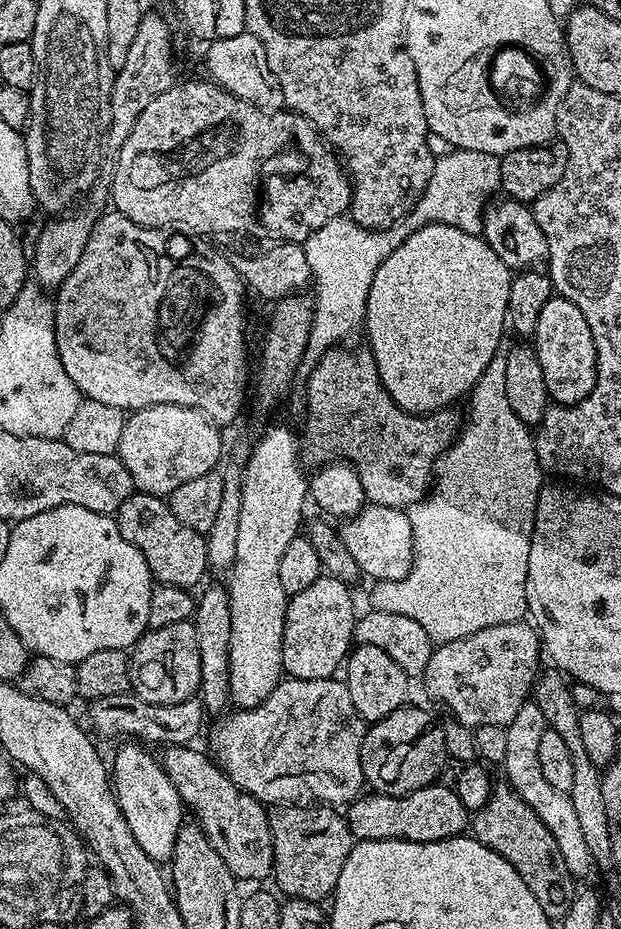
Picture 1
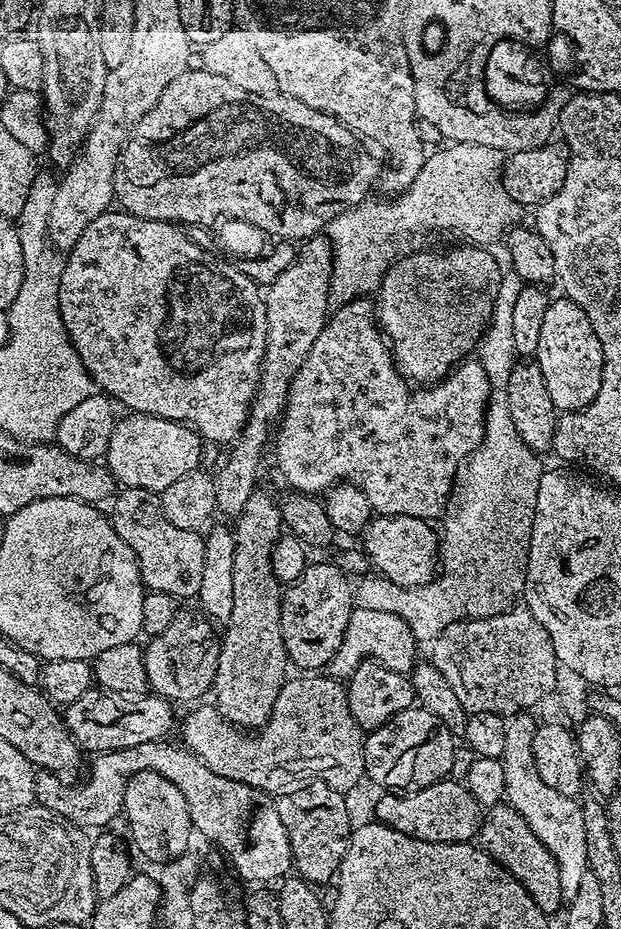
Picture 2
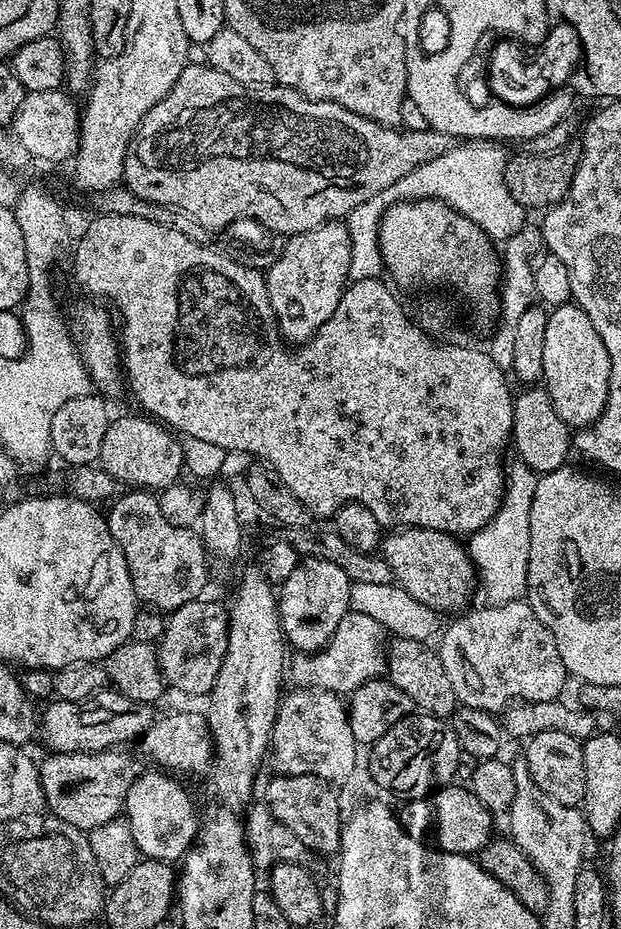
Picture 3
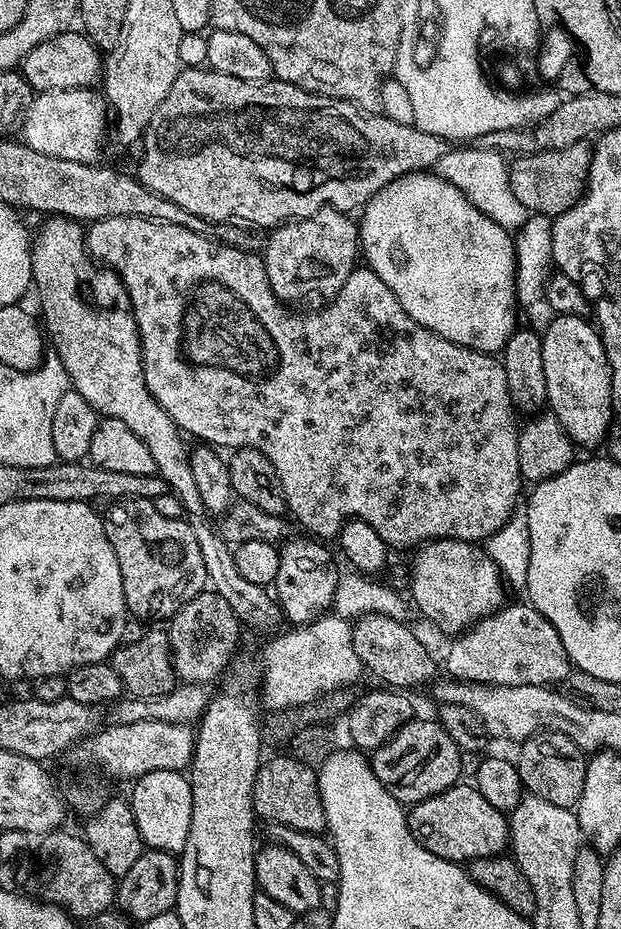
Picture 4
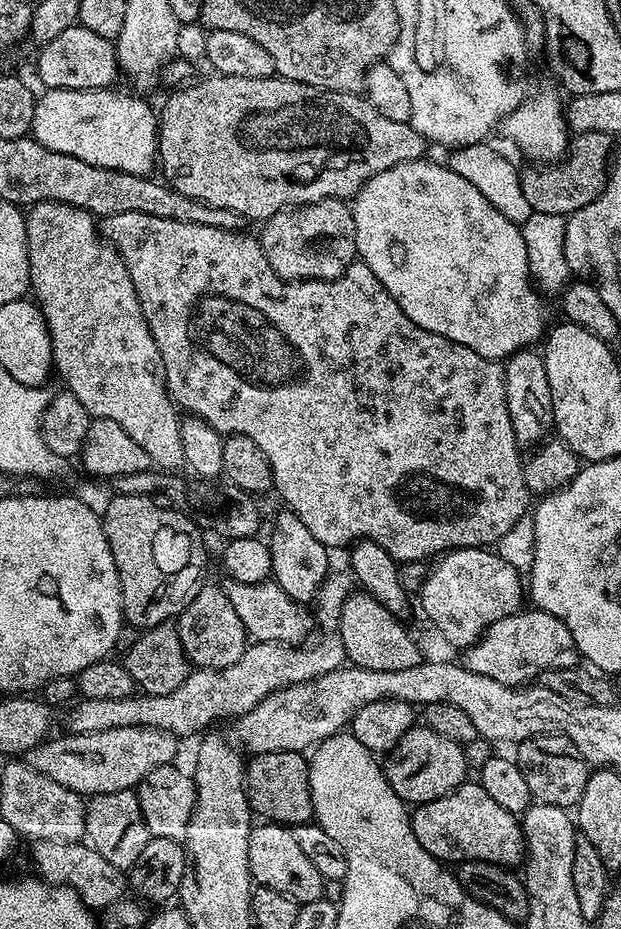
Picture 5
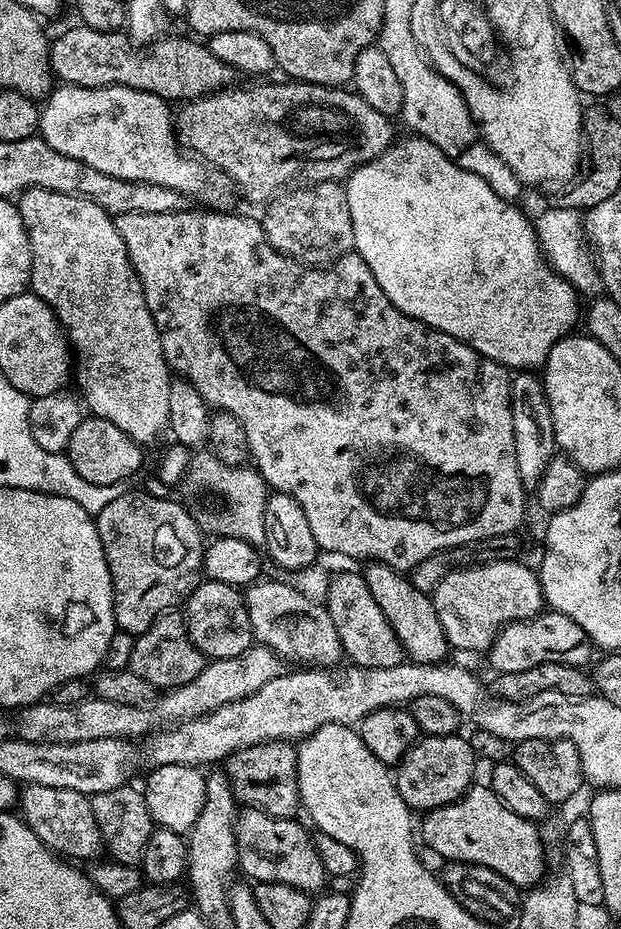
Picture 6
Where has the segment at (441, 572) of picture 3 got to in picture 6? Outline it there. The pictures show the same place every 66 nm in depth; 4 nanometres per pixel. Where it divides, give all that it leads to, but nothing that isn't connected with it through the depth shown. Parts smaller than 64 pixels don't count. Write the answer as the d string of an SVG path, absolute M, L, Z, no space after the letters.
M519 559L492 560L489 564L471 564L468 568L456 568L446 574L438 586L432 591L432 605L436 611L438 622L442 622L442 630L446 634L449 645L453 649L461 648L464 652L487 653L491 648L494 638L506 624L513 624L519 620L530 620L539 616L545 607L540 577L524 564L519 564Z

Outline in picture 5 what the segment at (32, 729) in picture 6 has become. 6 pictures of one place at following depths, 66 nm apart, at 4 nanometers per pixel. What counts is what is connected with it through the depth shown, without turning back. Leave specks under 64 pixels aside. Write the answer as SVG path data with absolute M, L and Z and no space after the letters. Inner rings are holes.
M317 631L315 635L295 646L275 644L270 641L249 643L242 658L234 666L225 668L196 668L189 671L186 682L170 694L133 694L126 698L85 700L73 703L67 709L69 733L94 734L98 730L114 730L122 726L142 726L169 732L183 738L195 732L211 729L215 720L223 716L239 718L258 706L262 698L274 694L280 688L289 688L302 682L310 682L322 674L345 667L346 657L339 631ZM212 724L212 725L211 725ZM204 728L204 729L203 729Z

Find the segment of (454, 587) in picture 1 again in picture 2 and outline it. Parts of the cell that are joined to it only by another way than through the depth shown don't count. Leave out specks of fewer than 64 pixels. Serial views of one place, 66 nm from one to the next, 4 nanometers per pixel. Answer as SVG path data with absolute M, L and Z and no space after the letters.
M511 270L505 271L496 288L496 297L492 300L492 317L478 345L478 359L482 370L486 370L488 381L492 387L492 396L488 400L488 413L484 419L484 437L471 456L464 461L459 473L458 483L454 488L456 509L443 521L442 539L440 540L439 559L442 571L428 584L421 588L403 588L386 579L364 578L355 585L354 600L359 607L366 610L385 611L386 614L397 615L406 622L416 636L417 641L431 642L441 636L448 626L460 620L482 620L496 614L507 612L521 599L524 591L524 571L528 565L528 547L534 522L534 510L538 506L538 482L546 471L540 465L541 457L522 438L518 438L518 430L514 430L514 421L510 419L510 402L506 394L506 382L510 382L510 370L518 362L514 350L514 330L512 328L512 312L518 294L526 287L520 276Z

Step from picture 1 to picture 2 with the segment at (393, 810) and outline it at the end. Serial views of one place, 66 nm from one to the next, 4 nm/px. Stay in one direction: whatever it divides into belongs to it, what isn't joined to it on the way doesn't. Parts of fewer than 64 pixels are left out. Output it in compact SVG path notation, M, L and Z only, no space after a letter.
M445 778L434 786L426 786L407 794L384 794L376 804L375 819L388 828L398 830L427 844L467 844L475 841L480 831L482 809L480 803L459 780Z

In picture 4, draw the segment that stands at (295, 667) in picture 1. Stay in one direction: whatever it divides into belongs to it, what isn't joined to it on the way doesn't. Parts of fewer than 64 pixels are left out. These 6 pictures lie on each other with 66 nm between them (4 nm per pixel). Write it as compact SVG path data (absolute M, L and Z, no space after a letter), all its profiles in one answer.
M304 538L308 540L289 539L280 548L280 561L278 562L278 574L274 585L274 599L280 607L283 619L289 620L292 626L307 626L319 620L332 607L334 590L338 586L341 573L336 572L336 564L332 561L332 556L323 548L321 541L316 538Z

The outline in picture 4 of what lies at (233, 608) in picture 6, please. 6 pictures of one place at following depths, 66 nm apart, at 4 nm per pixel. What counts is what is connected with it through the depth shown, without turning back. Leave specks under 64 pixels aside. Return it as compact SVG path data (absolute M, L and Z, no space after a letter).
M213 590L199 592L190 598L190 602L183 604L171 617L166 628L177 677L186 684L205 686L211 685L211 680L219 681L229 671L228 663L240 644L240 629L241 620L235 616L229 603Z

